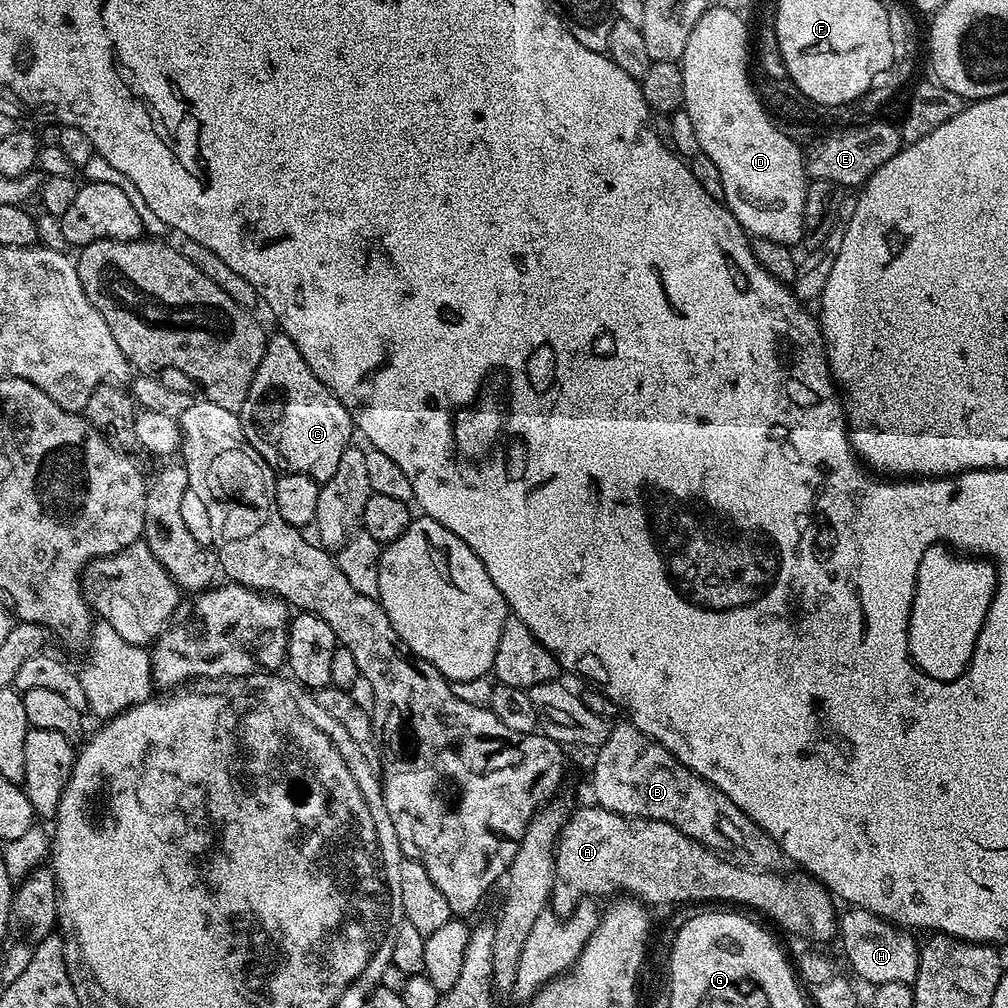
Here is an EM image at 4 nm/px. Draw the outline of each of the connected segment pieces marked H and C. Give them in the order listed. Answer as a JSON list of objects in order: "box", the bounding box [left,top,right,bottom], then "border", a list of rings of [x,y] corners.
[{"box":[838,907,920,986],"border":[[[849,907],[847,911],[838,920],[838,940],[844,943],[849,966],[869,986],[886,982],[902,982],[911,986],[916,981],[920,961],[920,944],[912,937],[915,935],[901,928],[899,924],[891,924],[881,916],[875,916],[873,912],[853,907]]]},{"box":[238,334,353,485],"border":[[[283,334],[269,335],[246,402],[240,407],[238,415],[245,430],[252,430],[259,412],[272,416],[268,420],[267,455],[285,460],[288,472],[306,474],[319,485],[338,474],[338,462],[353,443],[352,419],[340,399],[306,366],[298,346]]]}]

